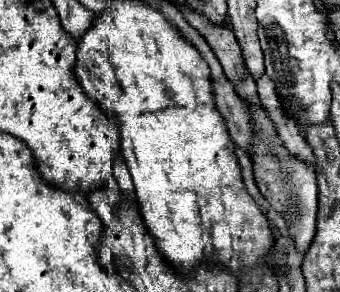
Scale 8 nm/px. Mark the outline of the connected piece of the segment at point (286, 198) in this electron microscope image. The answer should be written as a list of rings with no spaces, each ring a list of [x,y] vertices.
[[[250,106],[252,116],[256,120],[256,136],[254,136],[254,154],[252,154],[252,164],[254,164],[254,180],[264,194],[264,198],[280,212],[290,226],[290,234],[296,242],[298,250],[308,250],[314,238],[316,230],[316,202],[318,202],[318,186],[316,186],[316,172],[294,158],[284,146],[282,140],[276,134],[274,124],[266,118],[264,108],[254,108]]]

